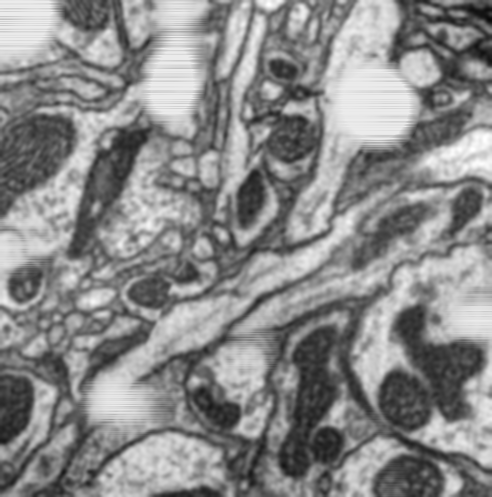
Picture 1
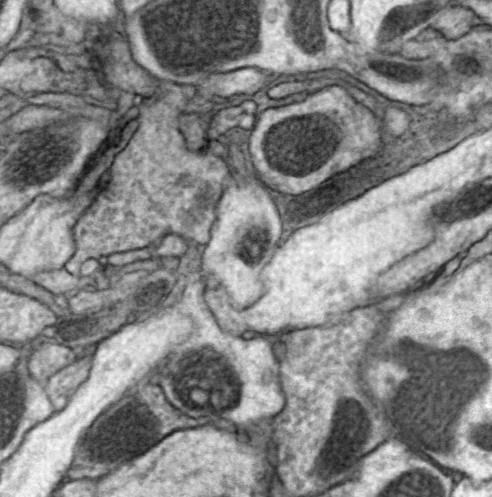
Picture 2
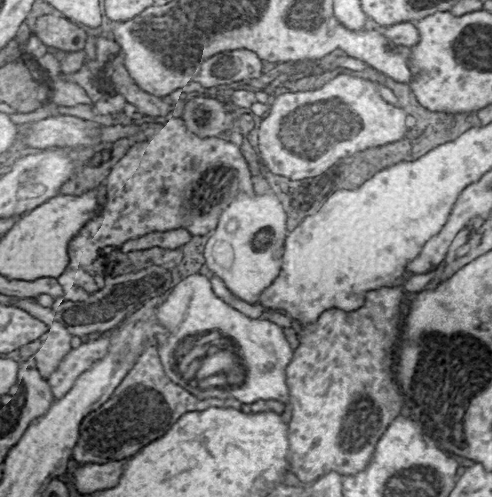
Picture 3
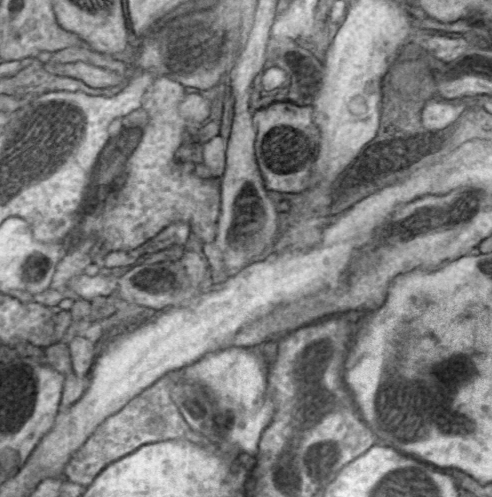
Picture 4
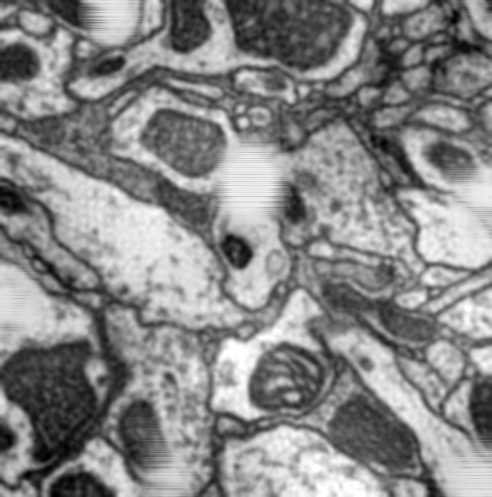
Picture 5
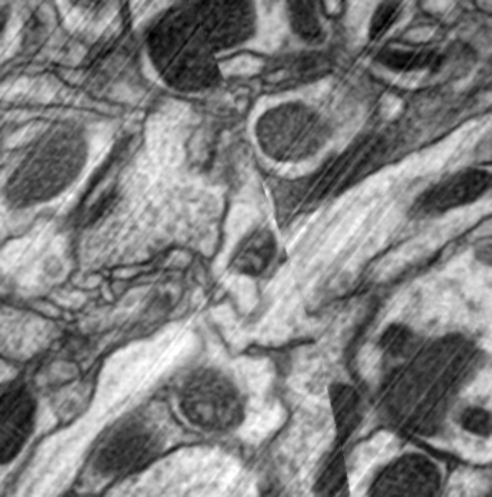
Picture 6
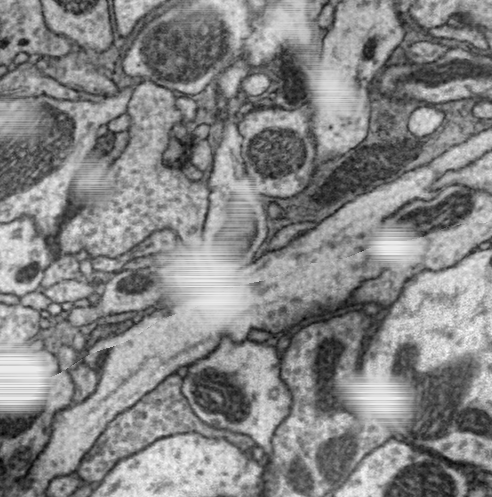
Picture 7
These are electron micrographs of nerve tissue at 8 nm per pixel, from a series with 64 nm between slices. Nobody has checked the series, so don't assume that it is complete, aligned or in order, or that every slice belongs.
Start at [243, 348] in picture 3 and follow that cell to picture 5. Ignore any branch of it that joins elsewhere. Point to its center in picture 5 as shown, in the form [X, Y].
[233, 372]

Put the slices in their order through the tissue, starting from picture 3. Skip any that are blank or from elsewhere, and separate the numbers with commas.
3, 5, 2, 6, 7, 4, 1

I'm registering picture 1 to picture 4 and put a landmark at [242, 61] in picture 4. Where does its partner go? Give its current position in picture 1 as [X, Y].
[235, 74]

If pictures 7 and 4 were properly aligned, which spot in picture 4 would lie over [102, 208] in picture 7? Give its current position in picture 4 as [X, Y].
[114, 204]

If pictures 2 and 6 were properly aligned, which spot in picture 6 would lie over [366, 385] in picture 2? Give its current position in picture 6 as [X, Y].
[361, 371]

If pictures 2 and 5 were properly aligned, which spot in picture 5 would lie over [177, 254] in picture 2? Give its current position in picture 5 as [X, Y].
[314, 254]

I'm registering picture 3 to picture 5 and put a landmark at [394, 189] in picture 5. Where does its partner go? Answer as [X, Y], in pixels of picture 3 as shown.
[90, 203]

